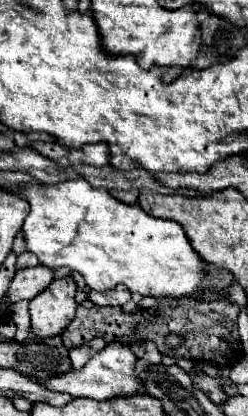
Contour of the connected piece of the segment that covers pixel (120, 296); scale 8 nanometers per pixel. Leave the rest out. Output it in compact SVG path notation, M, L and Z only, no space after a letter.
M118 285L112 291L106 293L98 293L98 291L90 291L90 301L96 305L124 305L130 301L130 291L126 291L126 287Z

